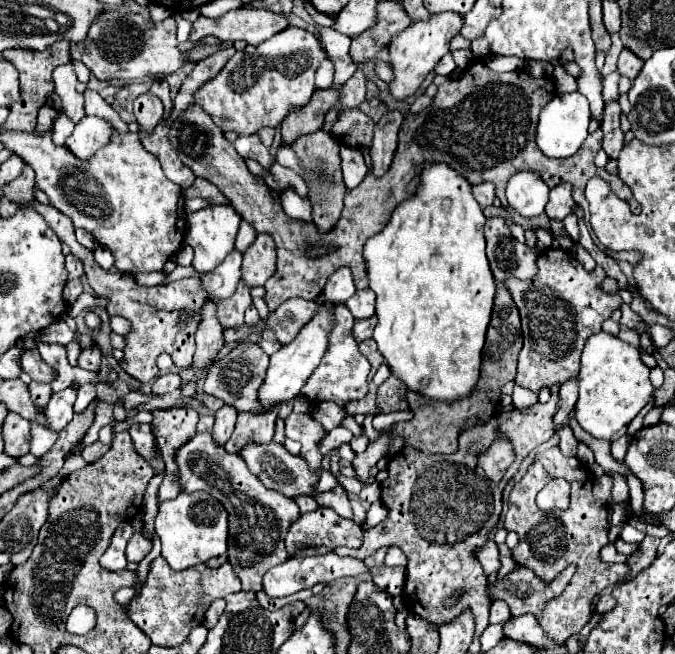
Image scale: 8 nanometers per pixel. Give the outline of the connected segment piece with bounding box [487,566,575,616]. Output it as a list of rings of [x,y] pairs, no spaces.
[[[567,566],[563,574],[551,584],[543,584],[529,568],[515,568],[505,578],[497,578],[493,584],[487,584],[487,596],[491,602],[503,600],[509,606],[511,616],[521,616],[525,612],[539,612],[541,606],[559,596],[575,574],[575,566]]]

